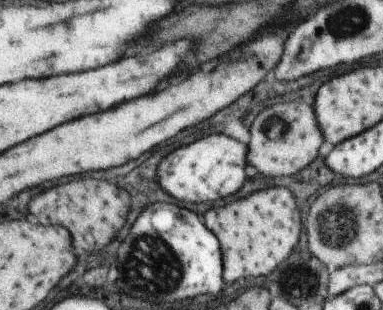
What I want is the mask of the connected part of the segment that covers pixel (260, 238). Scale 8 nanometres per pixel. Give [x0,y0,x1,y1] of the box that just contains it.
[205,187,303,283]

